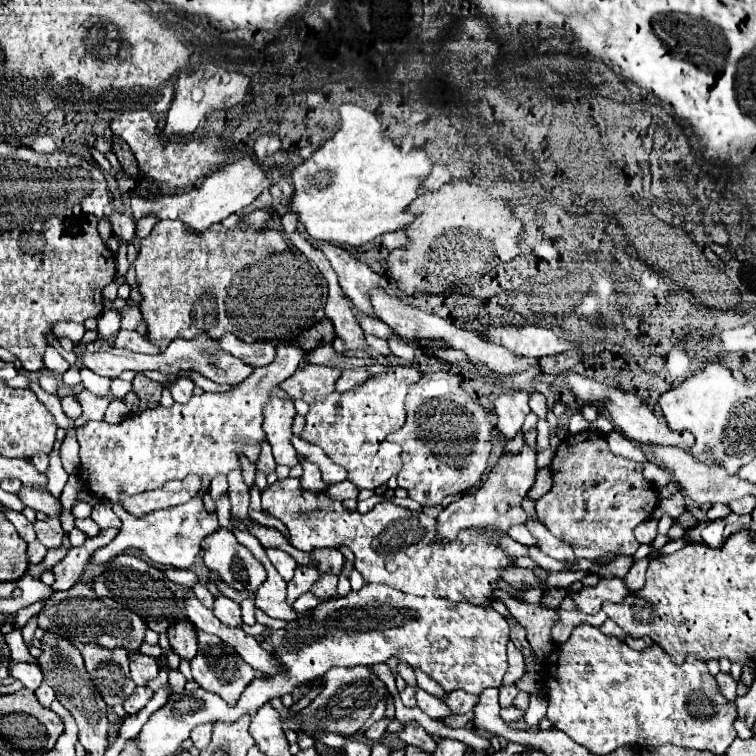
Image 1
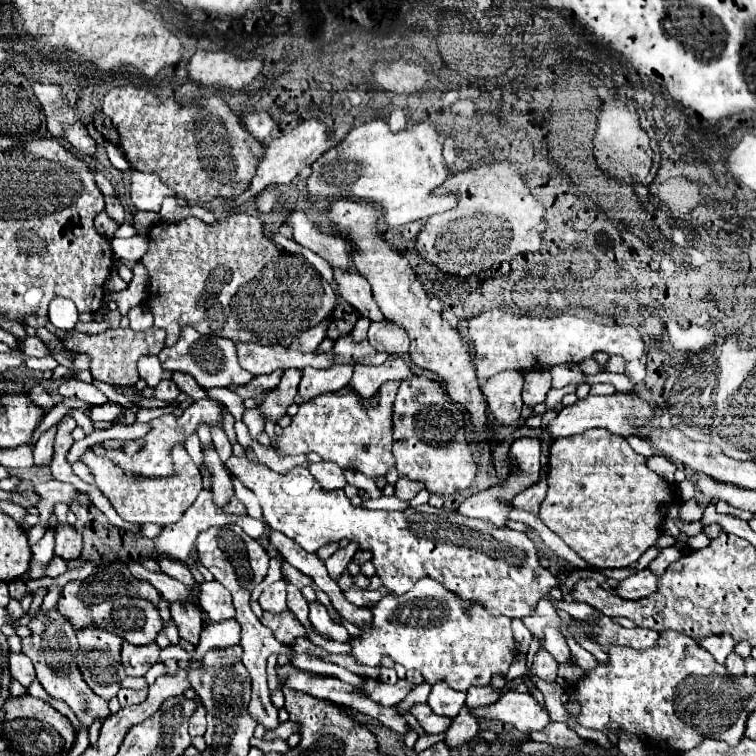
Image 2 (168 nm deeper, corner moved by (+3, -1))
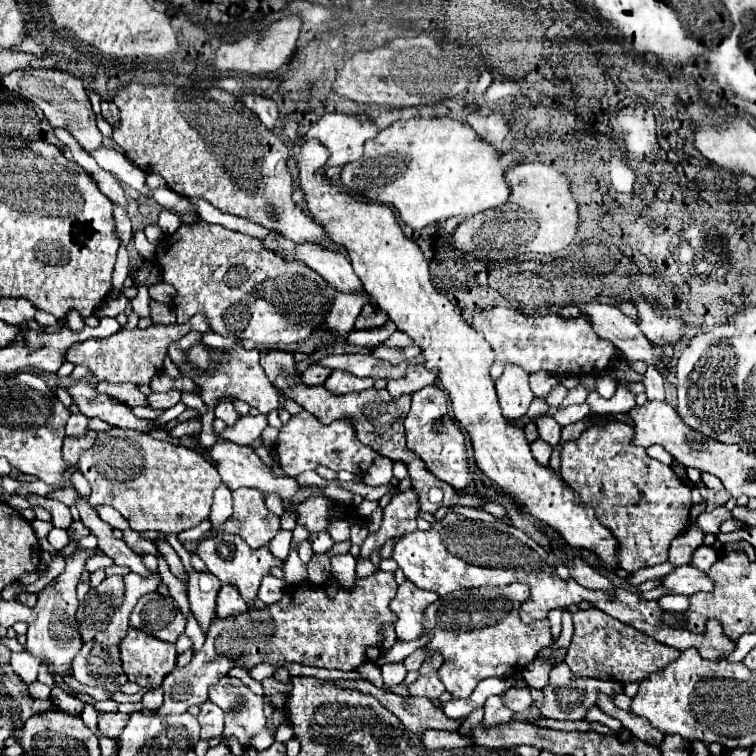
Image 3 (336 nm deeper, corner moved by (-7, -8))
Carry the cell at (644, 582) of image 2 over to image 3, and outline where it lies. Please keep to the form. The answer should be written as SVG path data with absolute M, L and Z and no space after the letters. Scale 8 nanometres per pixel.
M691 565L675 567L669 575L661 577L661 587L667 593L679 593L679 595L693 595L699 591L711 589L711 581L705 577L703 571L693 569Z

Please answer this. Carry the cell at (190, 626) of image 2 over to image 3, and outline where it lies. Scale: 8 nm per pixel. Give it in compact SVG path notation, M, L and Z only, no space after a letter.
M193 571L187 577L187 595L191 603L191 613L199 621L201 629L207 633L209 625L215 619L215 599L221 583L211 573Z

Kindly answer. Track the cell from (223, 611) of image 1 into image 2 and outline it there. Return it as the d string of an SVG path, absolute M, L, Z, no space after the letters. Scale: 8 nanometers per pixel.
M213 580L213 582L203 582L201 590L203 590L203 598L199 594L199 602L203 602L201 608L205 610L205 614L211 622L235 618L231 594L229 594L229 590L225 590L225 586L221 586L219 582Z

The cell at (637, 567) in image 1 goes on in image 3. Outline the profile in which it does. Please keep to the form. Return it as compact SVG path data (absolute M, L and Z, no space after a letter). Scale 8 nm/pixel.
M701 545L701 547L697 547L697 549L693 551L691 565L693 565L695 569L707 571L707 569L717 561L717 557L719 557L719 553L717 553L713 547L709 547L709 545Z

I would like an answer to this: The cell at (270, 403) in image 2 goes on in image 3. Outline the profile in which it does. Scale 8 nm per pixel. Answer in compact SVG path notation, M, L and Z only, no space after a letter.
M311 365L307 371L301 373L301 379L305 385L323 385L323 381L329 377L329 369L323 369L321 365Z

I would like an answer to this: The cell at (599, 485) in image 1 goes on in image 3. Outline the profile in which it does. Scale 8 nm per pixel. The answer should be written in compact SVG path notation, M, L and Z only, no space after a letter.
M627 423L607 425L607 429L585 429L579 439L561 445L561 477L579 495L579 499L595 509L597 519L605 525L619 543L617 565L627 573L635 573L641 567L651 567L667 561L671 541L683 533L689 525L691 489L685 485L669 465L651 459L645 449L631 445L633 429Z

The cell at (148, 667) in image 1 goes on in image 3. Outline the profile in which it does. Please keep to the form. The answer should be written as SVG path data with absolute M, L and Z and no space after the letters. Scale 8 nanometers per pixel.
M131 629L121 643L123 671L129 681L141 687L159 687L163 677L173 671L177 661L175 645L157 641L155 637Z

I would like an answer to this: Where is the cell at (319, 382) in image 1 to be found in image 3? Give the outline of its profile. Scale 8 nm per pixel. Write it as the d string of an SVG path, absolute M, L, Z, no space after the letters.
M333 371L327 381L323 383L323 387L335 395L345 395L345 393L355 393L355 391L365 391L369 387L373 387L373 381L369 377L355 377L351 373L343 373L343 371Z

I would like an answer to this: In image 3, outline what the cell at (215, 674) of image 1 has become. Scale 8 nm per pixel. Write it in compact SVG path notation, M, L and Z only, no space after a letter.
M229 675L221 677L209 689L209 701L219 705L225 713L221 743L229 745L229 739L237 737L243 749L247 749L251 747L253 737L265 729L263 699L255 695L241 679Z

